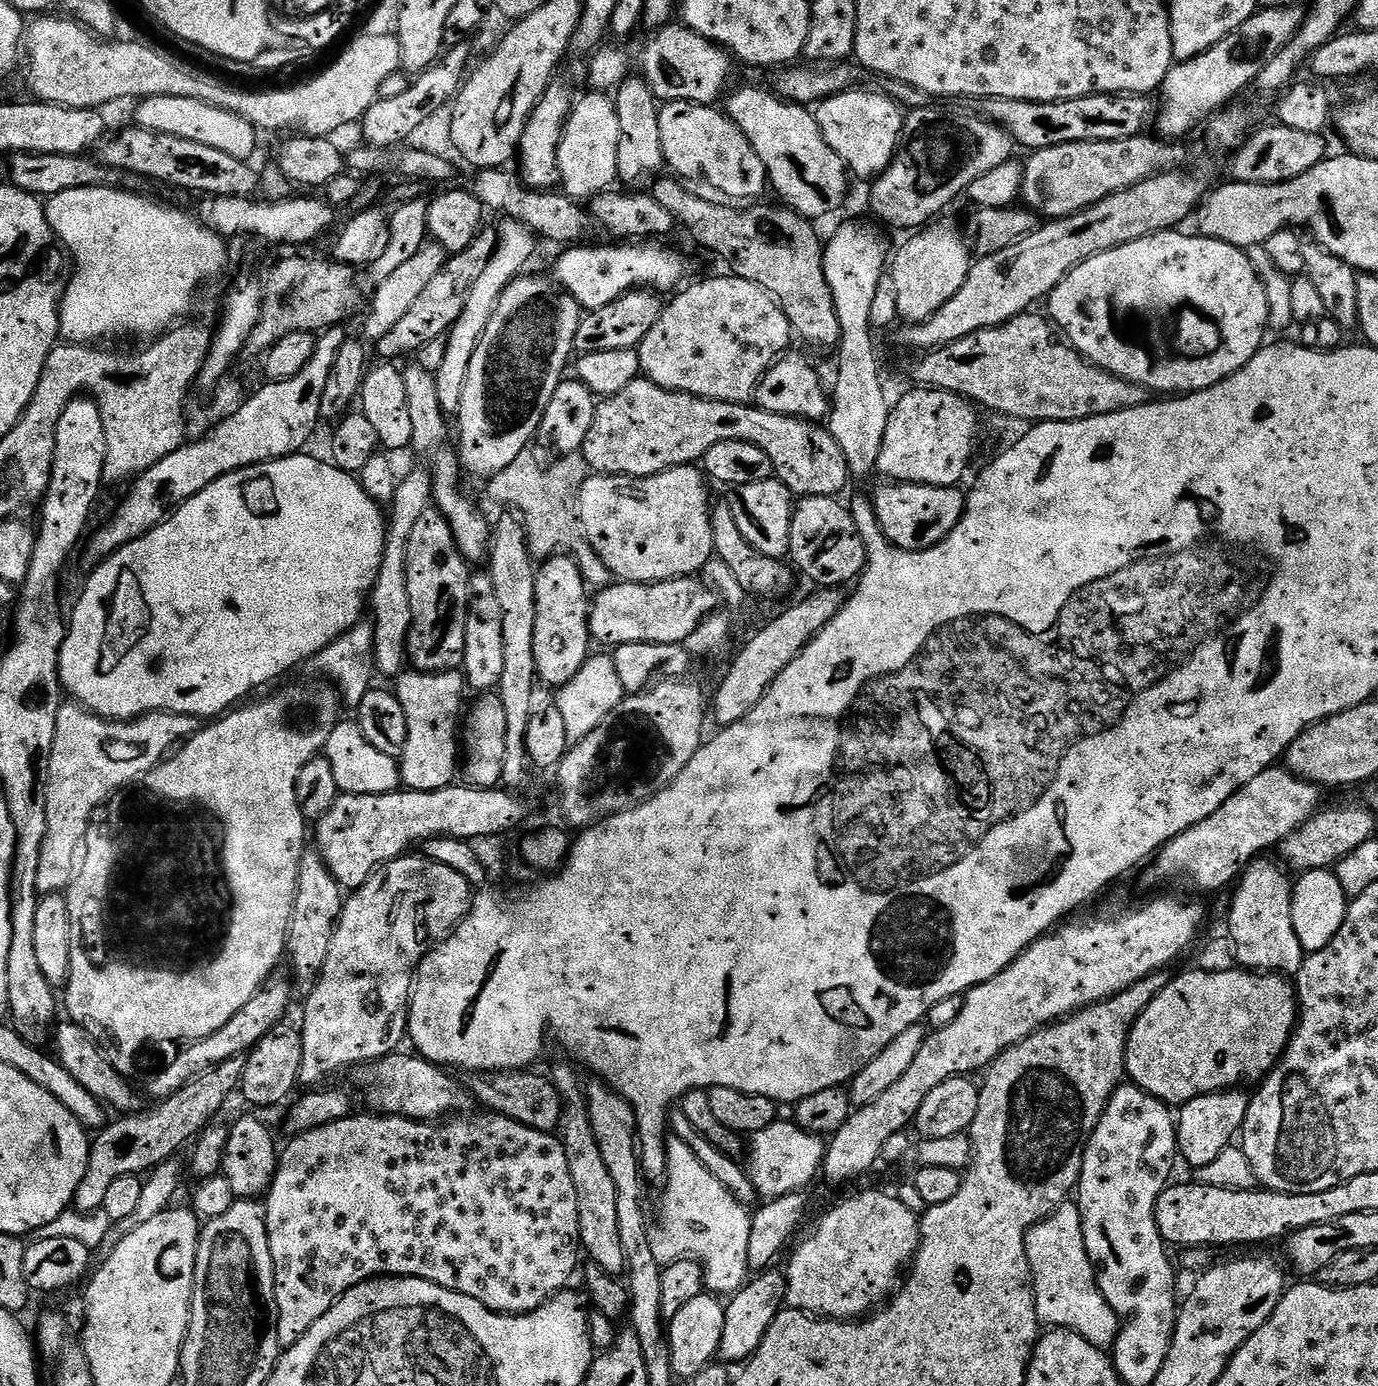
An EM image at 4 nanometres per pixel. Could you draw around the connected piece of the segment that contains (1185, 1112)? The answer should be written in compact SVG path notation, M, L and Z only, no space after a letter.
M1225 1090L1222 1092L1207 1092L1205 1096L1195 1096L1179 1109L1176 1126L1176 1142L1179 1155L1189 1164L1192 1170L1202 1166L1210 1166L1222 1150L1232 1143L1232 1135L1239 1133L1244 1126L1248 1113L1249 1093L1244 1090Z

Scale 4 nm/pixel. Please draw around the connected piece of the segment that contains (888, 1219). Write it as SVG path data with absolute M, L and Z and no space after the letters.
M860 1192L857 1196L842 1201L837 1208L830 1209L817 1222L816 1229L796 1249L791 1249L792 1257L788 1260L788 1268L786 1267L787 1307L829 1320L856 1320L867 1317L873 1309L883 1305L897 1291L902 1273L911 1265L919 1246L920 1222L916 1214L911 1213L895 1195Z

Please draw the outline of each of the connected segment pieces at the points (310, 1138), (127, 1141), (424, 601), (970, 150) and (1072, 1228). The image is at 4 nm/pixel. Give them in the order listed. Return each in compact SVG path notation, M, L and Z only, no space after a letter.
M353 1114L330 1126L291 1137L287 1141L289 1144L285 1148L283 1145L279 1153L276 1177L272 1179L272 1187L266 1193L264 1217L268 1227L270 1258L274 1262L274 1298L278 1314L276 1333L281 1349L287 1350L291 1344L297 1344L306 1330L310 1330L310 1326L314 1326L314 1322L318 1322L318 1318L322 1318L322 1314L326 1314L326 1310L330 1310L330 1306L342 1298L342 1294L362 1282L381 1276L413 1276L434 1282L446 1290L454 1290L482 1302L482 1306L491 1312L505 1314L538 1310L538 1306L545 1304L550 1297L569 1287L568 1279L575 1274L576 1263L582 1259L582 1247L577 1191L574 1190L574 1179L570 1178L566 1150L560 1138L551 1132L539 1132L530 1126L522 1126L522 1122L495 1114L484 1114L481 1120L452 1118L443 1126L436 1122L407 1120L405 1116L367 1115Z
M239 1056L230 1058L230 1062L222 1062L213 1072L207 1072L202 1078L190 1082L173 1096L159 1101L147 1112L141 1110L135 1114L124 1114L116 1121L99 1129L90 1144L86 1174L82 1174L82 1182L78 1182L75 1211L98 1212L106 1202L106 1193L118 1178L140 1176L157 1168L163 1160L171 1160L176 1151L196 1137L217 1119L216 1116L224 1108L224 1103L231 1098L240 1087L240 1079L244 1073L244 1061Z
M427 508L418 517L414 530L410 530L410 542L406 546L406 578L410 590L410 634L408 635L407 663L417 672L454 672L464 663L466 646L466 618L468 617L469 561L458 550L458 542L452 533L450 522L440 509Z
M935 106L917 108L909 111L904 122L904 134L900 141L900 147L896 150L896 157L890 162L890 166L885 172L883 172L883 174L881 174L881 176L877 176L871 181L872 212L881 220L876 219L881 225L889 224L892 228L912 228L908 230L923 229L925 225L929 222L935 221L937 217L939 217L936 215L938 215L939 212L951 202L951 200L956 200L959 196L963 197L965 193L967 193L971 184L978 182L978 178L990 174L994 170L994 166L1002 166L1002 162L1013 159L1014 152L1012 151L1014 151L1014 145L1012 137L1009 136L1008 131L1005 130L1005 128L1000 127L999 124L994 124L990 120L985 120L984 117L979 114L973 114L973 116L971 116L968 112L955 112L952 108L935 108Z
M1072 1202L1063 1204L1054 1214L1038 1221L1027 1232L1024 1241L1032 1267L1036 1317L1041 1325L1069 1328L1072 1332L1082 1334L1086 1342L1105 1350L1111 1349L1122 1321L1096 1284L1096 1269L1086 1254L1079 1207Z

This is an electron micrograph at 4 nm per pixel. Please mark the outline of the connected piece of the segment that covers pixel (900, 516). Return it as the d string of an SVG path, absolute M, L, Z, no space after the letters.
M884 482L871 497L871 501L884 538L888 539L894 548L921 552L923 548L933 548L938 542L945 540L964 517L966 496L960 491L959 487Z

